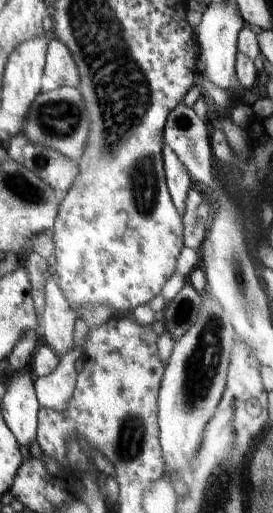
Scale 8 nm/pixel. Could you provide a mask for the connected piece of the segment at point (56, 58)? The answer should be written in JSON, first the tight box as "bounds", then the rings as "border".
{"bounds":[41,39,80,93],"border":[[[53,39],[48,43],[41,84],[41,93],[61,86],[77,88],[80,84],[80,76],[74,58],[65,44],[58,39]]]}

